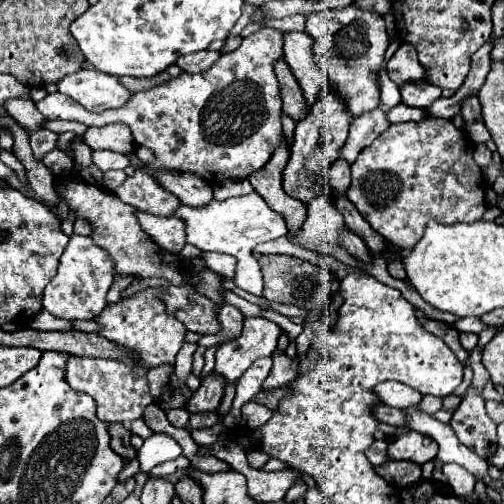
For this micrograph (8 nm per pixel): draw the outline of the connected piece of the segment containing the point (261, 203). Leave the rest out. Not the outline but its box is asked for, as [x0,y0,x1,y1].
[175,192,287,296]

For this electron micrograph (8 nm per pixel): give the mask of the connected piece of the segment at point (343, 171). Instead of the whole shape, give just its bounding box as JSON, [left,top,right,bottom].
[329,158,351,194]

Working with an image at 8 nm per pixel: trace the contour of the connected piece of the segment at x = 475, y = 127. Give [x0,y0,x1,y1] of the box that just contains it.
[467,120,491,142]

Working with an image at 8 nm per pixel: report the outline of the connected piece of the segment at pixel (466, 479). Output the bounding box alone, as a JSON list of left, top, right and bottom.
[443,464,477,498]

